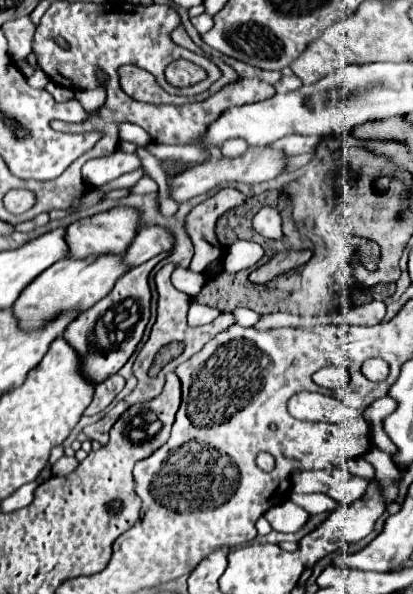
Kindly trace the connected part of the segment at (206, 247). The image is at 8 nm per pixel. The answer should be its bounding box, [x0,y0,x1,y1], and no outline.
[185,187,247,273]

